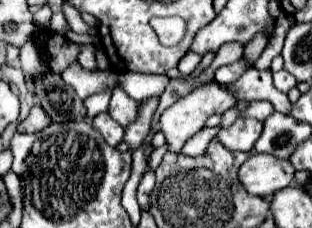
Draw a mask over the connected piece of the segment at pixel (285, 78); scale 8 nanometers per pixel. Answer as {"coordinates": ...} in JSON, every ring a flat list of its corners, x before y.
{"coordinates":[[278,71,278,73,274,73,274,85,280,89,280,91,284,91,284,93,288,93,292,87,296,87,296,79,288,73,288,71]]}

